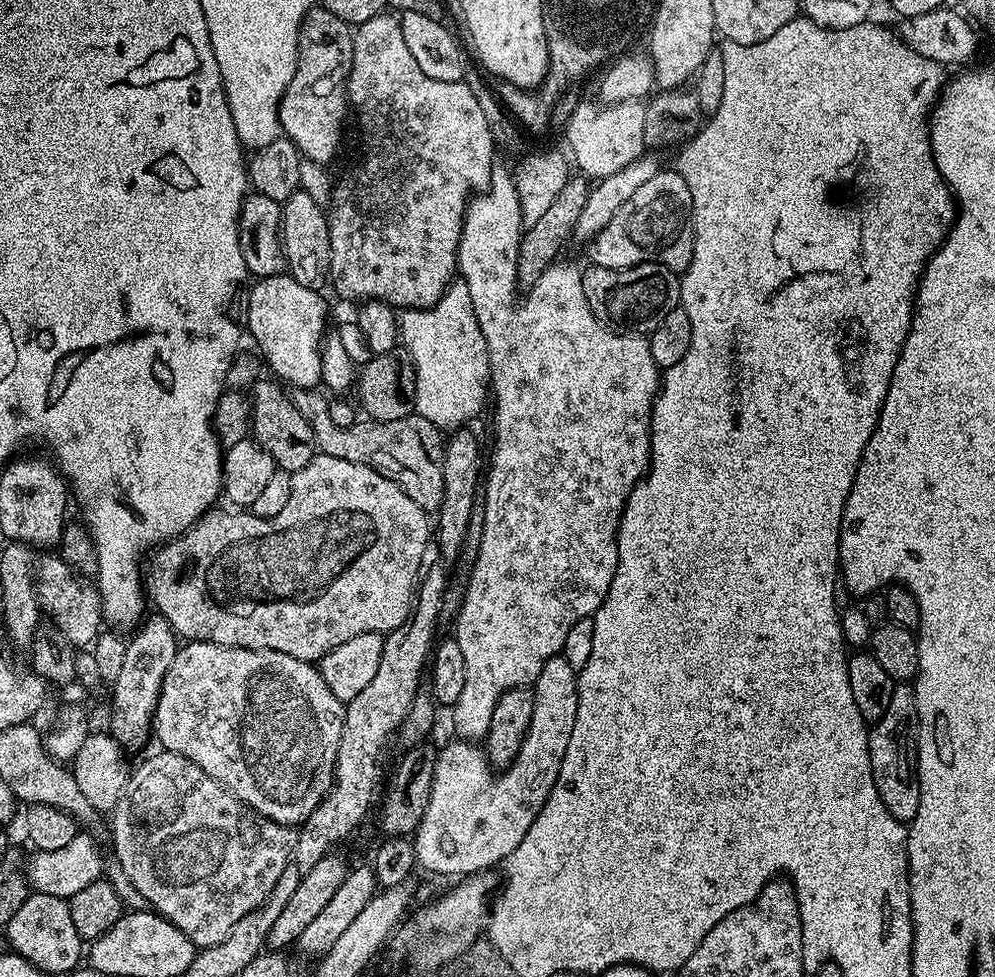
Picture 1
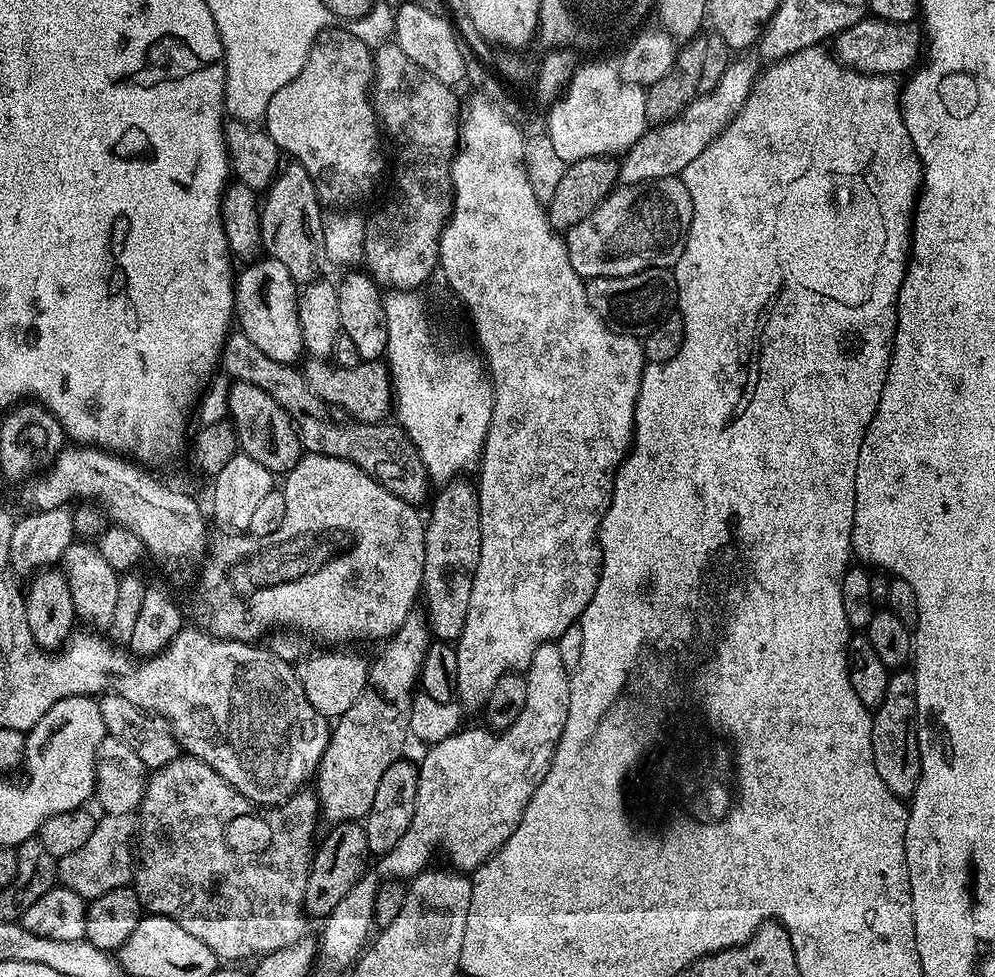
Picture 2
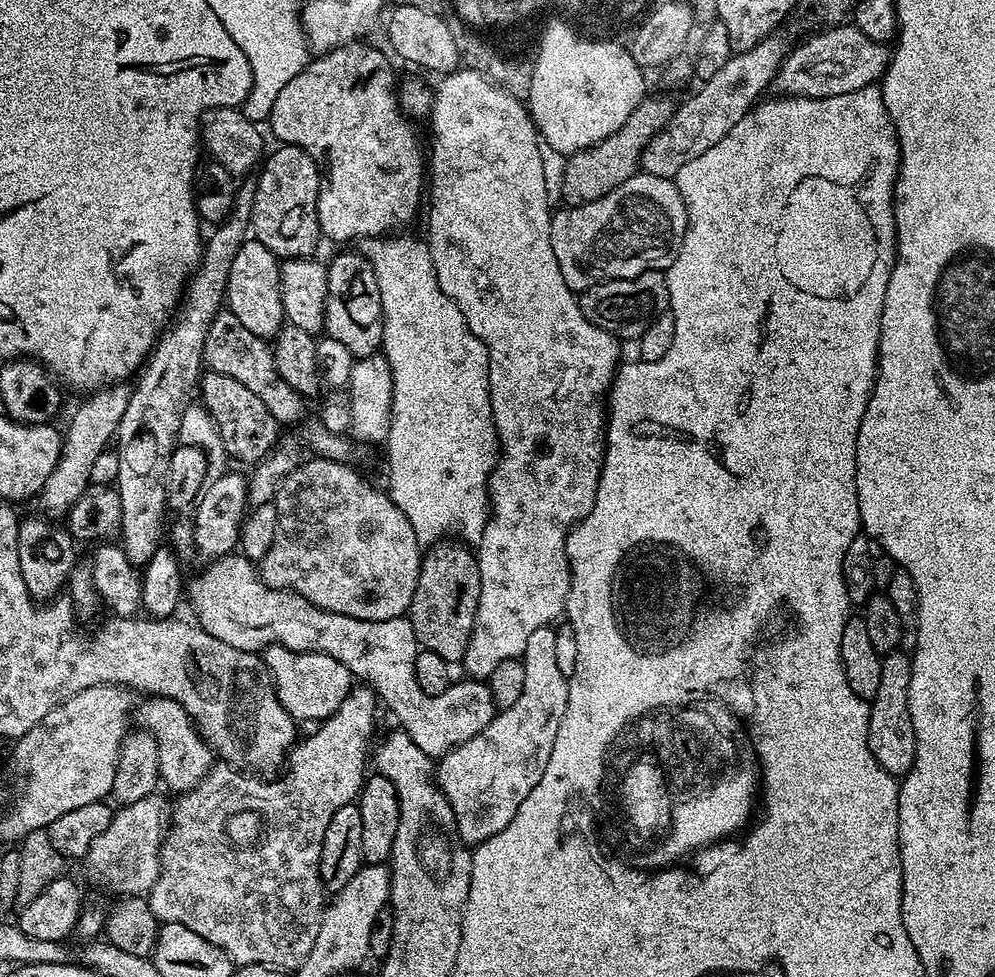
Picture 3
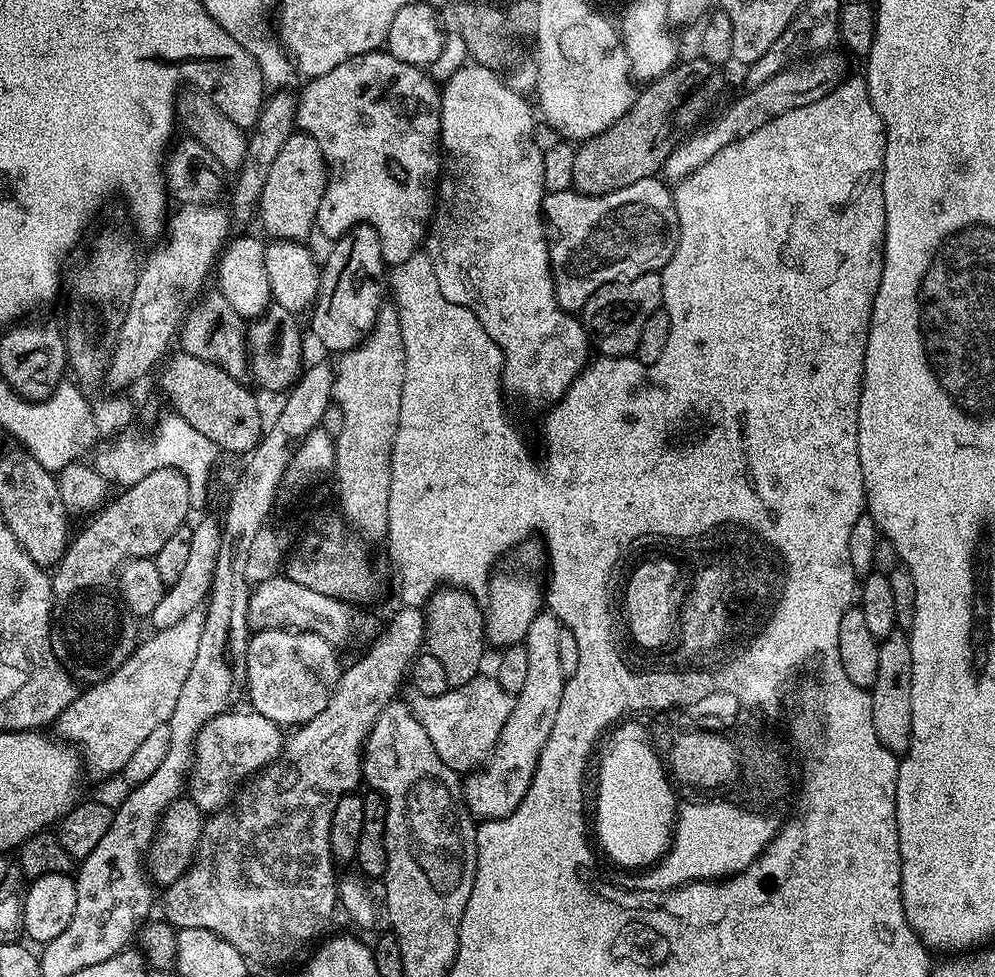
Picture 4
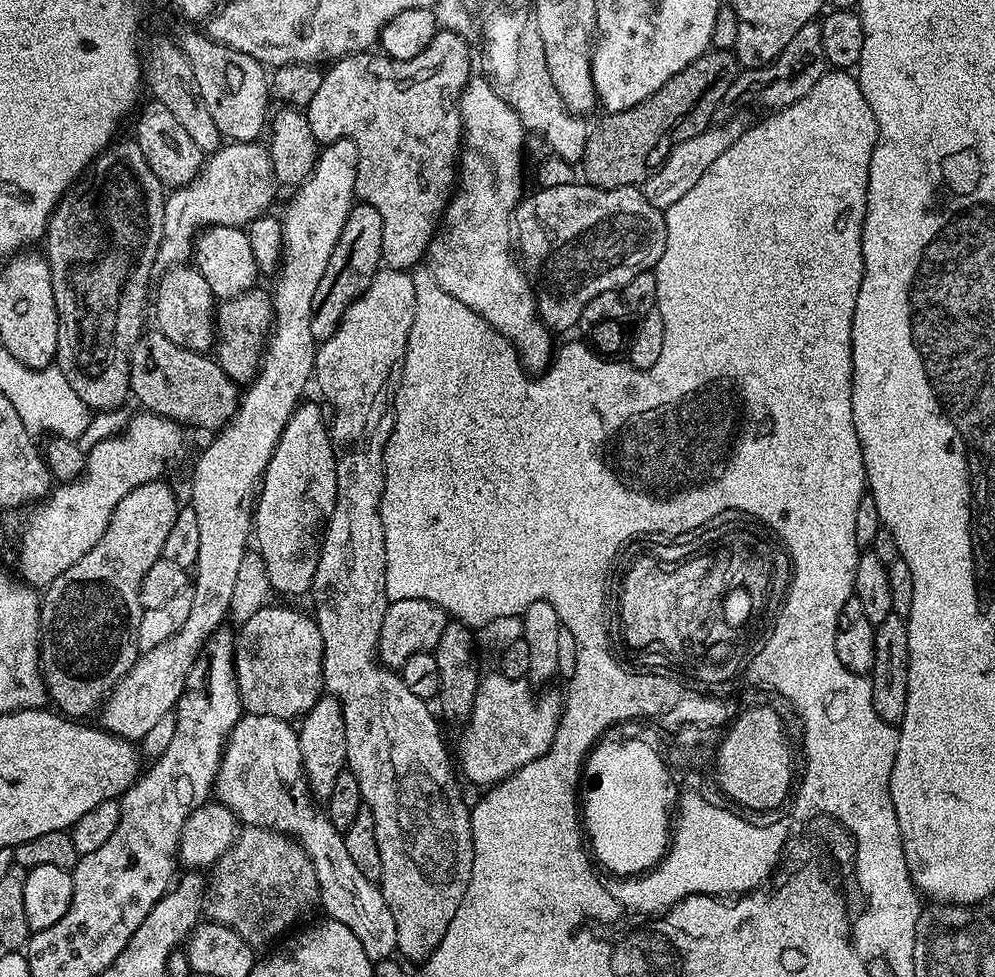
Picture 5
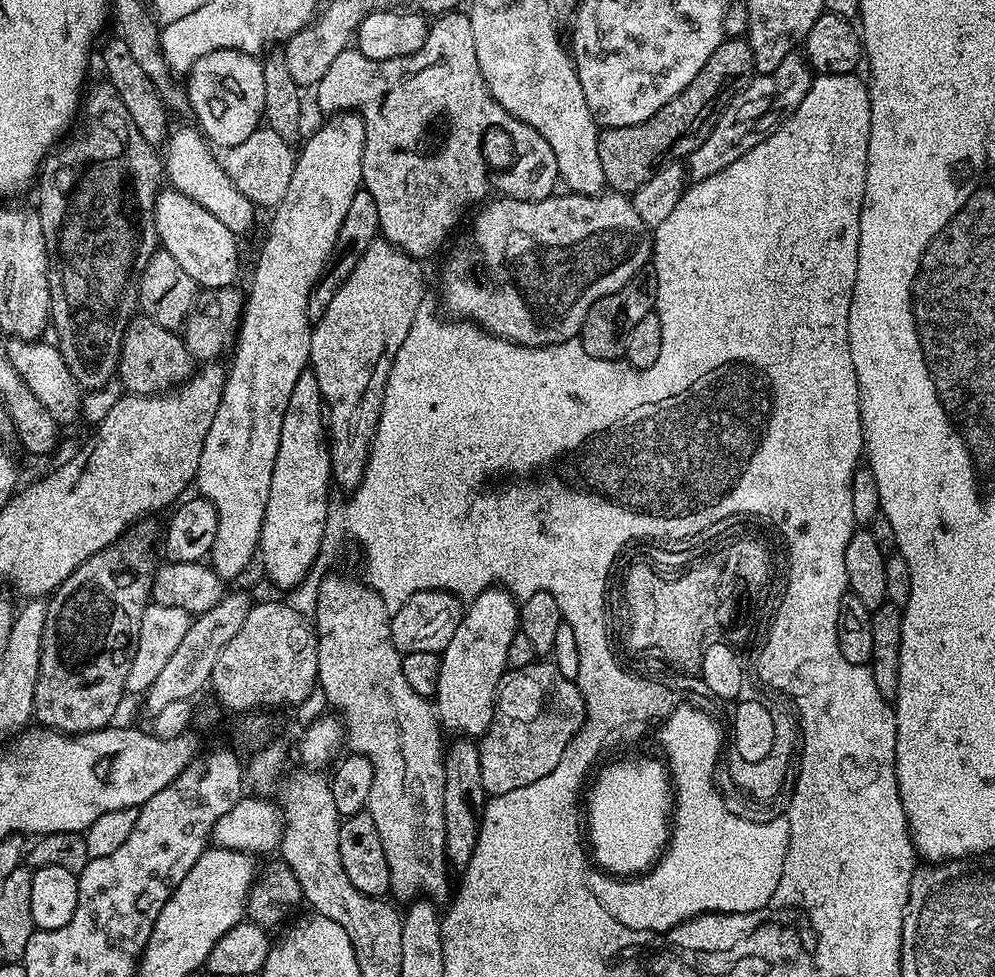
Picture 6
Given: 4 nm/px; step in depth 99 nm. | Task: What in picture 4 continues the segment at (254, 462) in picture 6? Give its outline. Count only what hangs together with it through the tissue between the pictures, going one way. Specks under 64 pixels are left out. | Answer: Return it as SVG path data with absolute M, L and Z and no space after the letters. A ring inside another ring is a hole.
M203 607L190 610L174 626L153 631L149 640L141 639L137 643L135 652L114 670L104 680L96 684L87 685L75 698L62 710L56 719L54 728L58 730L59 739L78 746L82 753L82 764L92 776L112 776L123 773L126 762L134 755L134 749L150 735L150 730L159 724L167 724L174 714L174 702L178 702L178 694L186 683L186 674L190 674L190 666L194 666L194 657L198 655L198 638L202 638L202 626L206 622L206 611Z

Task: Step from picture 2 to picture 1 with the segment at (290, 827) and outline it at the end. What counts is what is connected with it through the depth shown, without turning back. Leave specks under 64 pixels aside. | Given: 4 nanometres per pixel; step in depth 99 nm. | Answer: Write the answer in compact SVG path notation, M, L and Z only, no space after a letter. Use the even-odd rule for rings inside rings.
M160 750L157 753L157 756L152 756L149 760L142 761L137 768L135 765L131 769L126 782L126 790L122 790L122 798L118 800L118 806L110 813L112 848L116 851L114 860L115 863L122 866L126 878L130 878L134 890L138 890L138 894L142 894L145 905L151 906L160 915L165 916L171 924L176 924L178 930L182 930L191 938L197 949L209 948L222 942L222 938L226 938L226 934L230 934L230 930L234 930L234 926L238 926L238 922L242 922L242 918L246 914L259 908L268 899L278 878L282 878L282 870L286 870L288 860L292 856L294 832L291 827L274 822L260 812L255 812L249 804L242 803L235 794L222 787L214 778L210 778L210 774L206 774L198 766L194 766L194 762L173 752Z

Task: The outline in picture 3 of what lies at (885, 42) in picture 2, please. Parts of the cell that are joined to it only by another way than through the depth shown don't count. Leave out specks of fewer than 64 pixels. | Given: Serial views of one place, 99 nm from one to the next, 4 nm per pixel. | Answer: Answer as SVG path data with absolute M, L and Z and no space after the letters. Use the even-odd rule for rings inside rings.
M843 22L835 27L825 27L817 36L793 47L776 71L774 88L785 96L809 96L830 98L838 94L850 94L854 90L873 87L888 68L890 48L888 44L866 38L855 24Z

